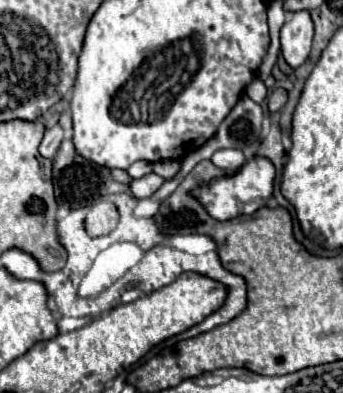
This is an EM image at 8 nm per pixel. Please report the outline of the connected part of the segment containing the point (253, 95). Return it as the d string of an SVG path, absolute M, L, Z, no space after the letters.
M254 77L254 81L252 81L252 83L248 85L248 89L246 89L246 95L248 95L250 99L254 99L256 103L264 103L267 93L268 89L260 77Z

